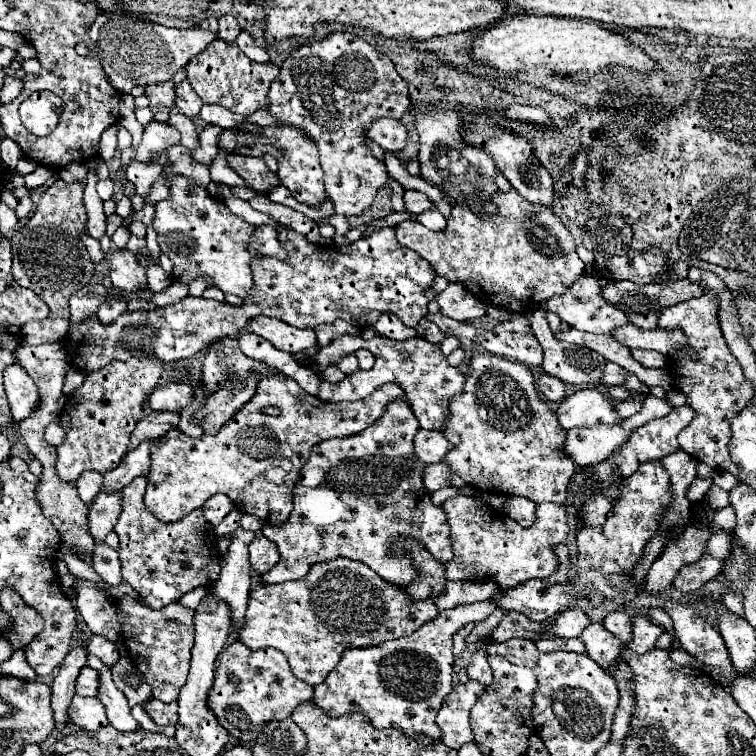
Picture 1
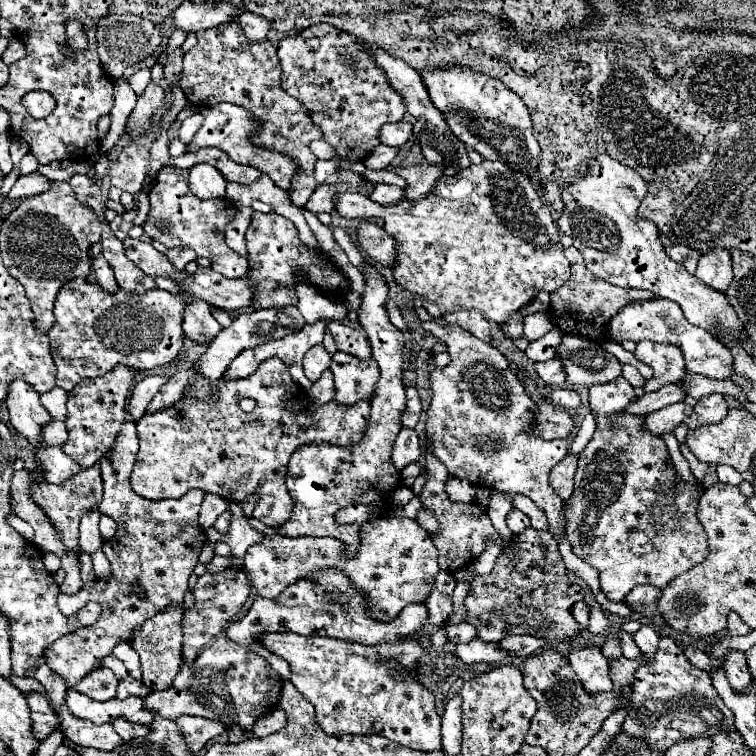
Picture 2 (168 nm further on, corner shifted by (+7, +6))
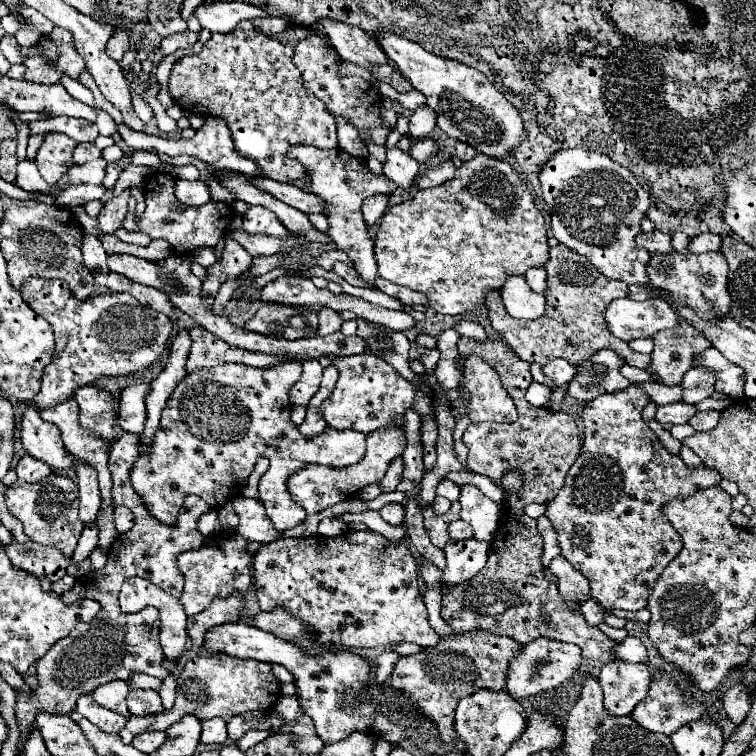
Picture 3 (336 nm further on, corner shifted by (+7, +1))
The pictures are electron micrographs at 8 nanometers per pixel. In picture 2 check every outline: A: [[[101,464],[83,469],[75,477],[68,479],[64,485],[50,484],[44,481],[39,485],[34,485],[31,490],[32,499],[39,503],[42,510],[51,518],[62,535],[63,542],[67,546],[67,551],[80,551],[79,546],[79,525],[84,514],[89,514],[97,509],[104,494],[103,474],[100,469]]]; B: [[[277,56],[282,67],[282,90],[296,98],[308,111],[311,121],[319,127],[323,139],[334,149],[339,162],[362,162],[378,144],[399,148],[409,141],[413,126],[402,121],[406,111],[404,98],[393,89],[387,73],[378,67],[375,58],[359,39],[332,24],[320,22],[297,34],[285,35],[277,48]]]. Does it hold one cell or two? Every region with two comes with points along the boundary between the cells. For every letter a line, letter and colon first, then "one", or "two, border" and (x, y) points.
A: one
B: two, border (401, 121), (386, 122), (379, 128), (377, 135), (381, 142)

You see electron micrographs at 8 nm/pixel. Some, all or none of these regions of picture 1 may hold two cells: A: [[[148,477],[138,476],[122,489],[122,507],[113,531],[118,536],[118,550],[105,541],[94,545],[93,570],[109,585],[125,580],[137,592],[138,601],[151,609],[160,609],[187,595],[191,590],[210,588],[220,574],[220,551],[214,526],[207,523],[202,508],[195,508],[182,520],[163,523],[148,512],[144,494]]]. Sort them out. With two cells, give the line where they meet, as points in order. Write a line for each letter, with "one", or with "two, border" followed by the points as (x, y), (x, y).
A: two, border (118, 550), (120, 576), (122, 579)

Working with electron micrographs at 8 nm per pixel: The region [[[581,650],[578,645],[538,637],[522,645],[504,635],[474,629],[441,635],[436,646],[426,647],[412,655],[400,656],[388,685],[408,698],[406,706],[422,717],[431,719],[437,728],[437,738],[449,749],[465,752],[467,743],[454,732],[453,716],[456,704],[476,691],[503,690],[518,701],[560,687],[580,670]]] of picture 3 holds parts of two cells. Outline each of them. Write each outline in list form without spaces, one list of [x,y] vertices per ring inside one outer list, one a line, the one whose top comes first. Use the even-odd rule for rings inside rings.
[[[481,629],[441,635],[436,646],[423,648],[412,655],[400,656],[388,685],[394,691],[406,695],[406,706],[432,720],[437,728],[437,738],[444,746],[465,752],[467,743],[454,732],[453,716],[456,704],[476,691],[503,690],[509,660],[515,658],[521,647],[522,644],[514,639]]]
[[[538,637],[531,643],[522,645],[515,658],[509,660],[503,691],[518,701],[530,699],[533,695],[555,689],[560,687],[560,684],[568,682],[568,679],[580,670],[582,660],[578,645]]]

